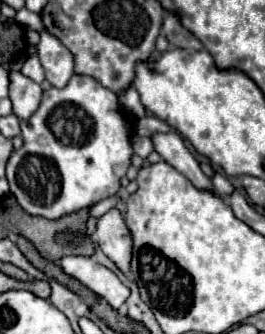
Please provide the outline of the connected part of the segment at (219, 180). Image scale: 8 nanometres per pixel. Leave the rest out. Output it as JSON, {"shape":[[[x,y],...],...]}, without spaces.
{"shape":[[[215,173],[212,182],[220,195],[230,195],[235,190],[229,178],[223,174]]]}

